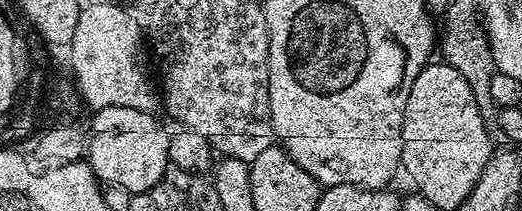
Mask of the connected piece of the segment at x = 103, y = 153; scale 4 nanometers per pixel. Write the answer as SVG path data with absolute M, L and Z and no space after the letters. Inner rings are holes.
M106 107L95 111L92 118L92 135L86 138L86 161L92 167L93 174L104 184L118 184L131 194L150 192L162 180L169 159L167 154L167 136L163 125L155 122L153 115L137 108Z

